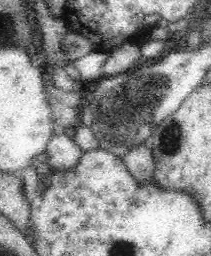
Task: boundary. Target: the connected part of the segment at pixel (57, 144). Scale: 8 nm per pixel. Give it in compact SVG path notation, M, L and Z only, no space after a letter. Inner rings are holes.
M60 129L47 142L45 152L49 156L48 164L53 170L66 170L76 166L83 150L74 143L72 137L66 136Z

